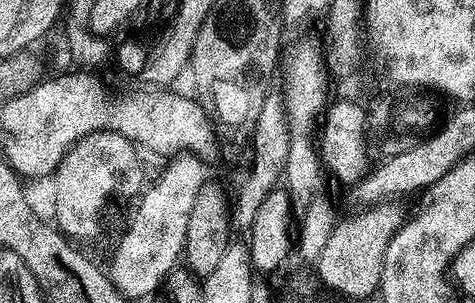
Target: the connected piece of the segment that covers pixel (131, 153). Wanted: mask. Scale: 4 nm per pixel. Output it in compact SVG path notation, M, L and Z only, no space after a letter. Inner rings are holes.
M109 131L90 132L67 151L65 158L53 173L53 181L55 180L55 217L53 220L64 236L79 241L93 235L95 219L106 210L111 195L119 196L124 192L125 195L135 198L144 191L145 181L143 182L143 172L139 169L138 154L140 155L132 141L126 140L121 134Z

